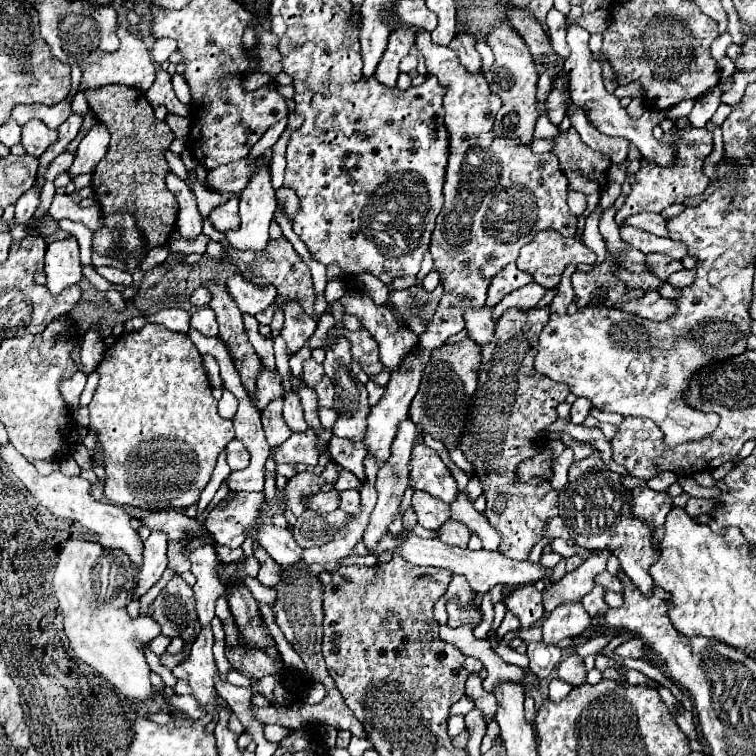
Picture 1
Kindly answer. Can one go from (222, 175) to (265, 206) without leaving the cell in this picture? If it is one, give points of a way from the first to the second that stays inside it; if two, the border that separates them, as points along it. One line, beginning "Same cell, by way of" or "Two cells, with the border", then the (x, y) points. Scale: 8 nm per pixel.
Two cells, with the border (240, 193), (244, 190), (244, 187), (247, 187), (249, 180), (251, 180), (252, 173), (256, 171), (256, 169), (260, 166), (260, 163), (262, 161)

